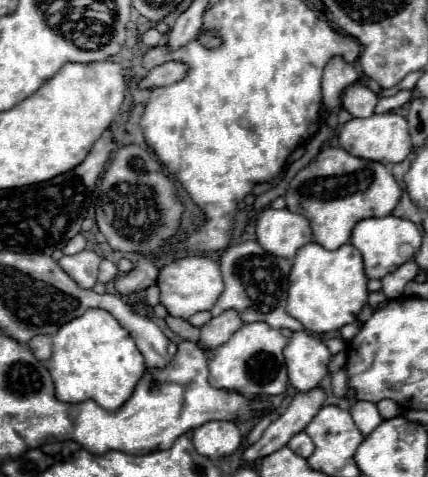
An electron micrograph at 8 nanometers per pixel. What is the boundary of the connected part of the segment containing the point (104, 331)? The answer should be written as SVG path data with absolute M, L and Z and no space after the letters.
M90 308L82 316L66 322L54 334L54 354L48 370L54 380L58 400L94 400L106 410L118 410L130 398L130 392L134 392L146 364L132 336L116 322L116 318L102 308Z

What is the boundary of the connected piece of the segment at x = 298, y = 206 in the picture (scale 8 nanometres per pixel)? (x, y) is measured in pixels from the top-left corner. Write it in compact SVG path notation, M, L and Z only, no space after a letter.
M324 148L308 166L304 166L290 182L286 190L286 208L290 212L302 212L310 220L314 242L326 250L340 248L350 240L356 222L374 216L392 214L400 200L400 186L390 170L380 162L362 160L350 156L342 148Z

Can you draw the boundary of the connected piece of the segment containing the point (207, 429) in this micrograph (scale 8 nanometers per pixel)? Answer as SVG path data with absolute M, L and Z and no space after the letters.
M214 420L194 430L192 442L202 456L218 460L222 456L230 456L240 446L242 434L234 422Z

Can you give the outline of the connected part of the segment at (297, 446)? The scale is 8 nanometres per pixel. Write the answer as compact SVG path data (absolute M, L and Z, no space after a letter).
M298 432L296 436L292 436L292 440L288 442L288 448L302 458L308 458L314 452L314 444L312 444L310 436L304 432Z

